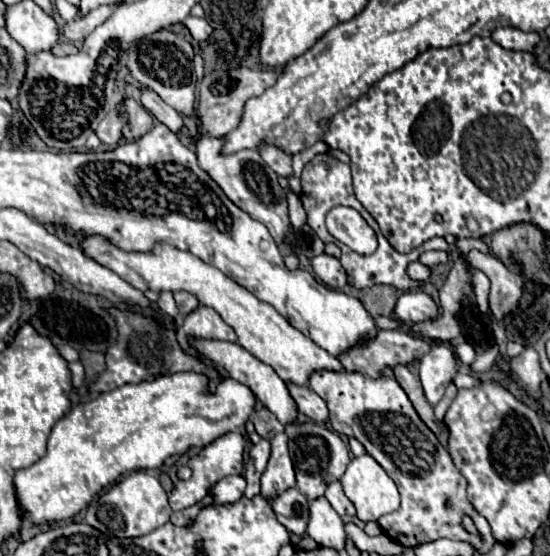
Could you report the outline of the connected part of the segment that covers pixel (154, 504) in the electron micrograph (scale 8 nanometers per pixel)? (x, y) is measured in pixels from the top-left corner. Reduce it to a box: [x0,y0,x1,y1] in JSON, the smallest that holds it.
[86,470,172,538]

